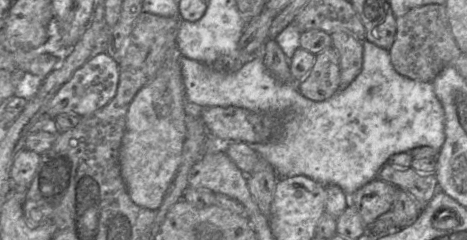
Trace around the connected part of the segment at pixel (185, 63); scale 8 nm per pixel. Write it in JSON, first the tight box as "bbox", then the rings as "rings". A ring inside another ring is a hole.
{"bbox":[180,40,445,196],"rings":[[[368,40],[363,41],[363,64],[359,75],[345,89],[339,90],[324,101],[313,101],[304,97],[299,92],[295,80],[278,81],[266,69],[261,54],[254,55],[238,71],[230,74],[219,72],[212,64],[185,56],[180,57],[180,67],[185,97],[187,102],[196,108],[236,106],[282,117],[281,128],[276,135],[265,142],[250,144],[279,178],[304,175],[324,186],[337,185],[351,196],[376,178],[392,155],[421,146],[430,146],[438,151],[445,141],[444,109],[432,83],[413,80],[399,74],[391,63],[389,51]]]}

